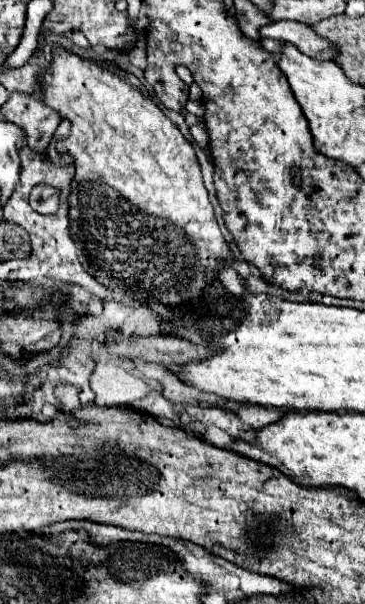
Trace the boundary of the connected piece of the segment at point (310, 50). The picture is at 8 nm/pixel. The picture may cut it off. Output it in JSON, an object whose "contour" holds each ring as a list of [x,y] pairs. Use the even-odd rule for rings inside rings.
{"contour":[[[274,21],[260,29],[262,37],[270,37],[276,41],[292,43],[300,53],[316,59],[332,59],[336,53],[328,45],[326,39],[318,37],[312,27],[302,25],[298,21]]]}

